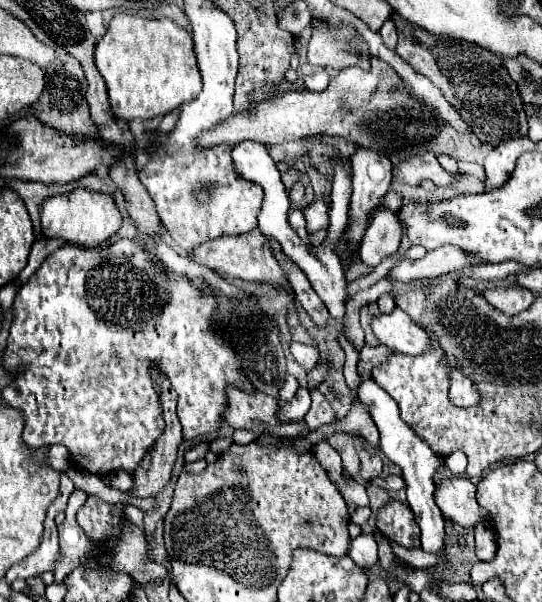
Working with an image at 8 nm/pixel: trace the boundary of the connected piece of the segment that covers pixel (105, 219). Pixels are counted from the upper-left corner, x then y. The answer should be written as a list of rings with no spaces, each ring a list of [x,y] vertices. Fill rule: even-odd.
[[[77,187],[73,189],[73,193],[49,197],[49,201],[41,205],[41,229],[45,237],[63,237],[69,243],[79,245],[97,245],[115,235],[119,227],[121,227],[121,213],[115,205],[115,199],[109,193]]]

